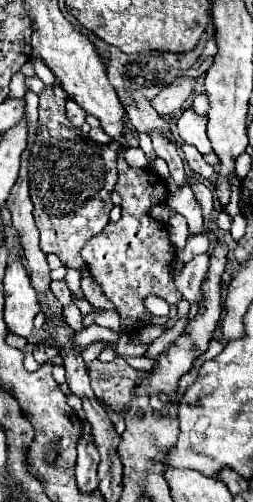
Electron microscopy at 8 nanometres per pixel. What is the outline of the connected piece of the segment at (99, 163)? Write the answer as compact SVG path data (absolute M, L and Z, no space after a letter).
M60 85L46 87L40 93L40 127L30 163L30 197L34 203L34 219L40 231L40 249L54 253L62 263L78 273L88 265L80 251L84 243L108 225L112 211L110 195L116 185L116 151L110 145L92 141L80 129L70 127L66 117L66 93Z

